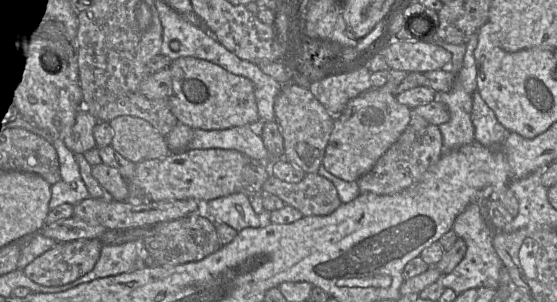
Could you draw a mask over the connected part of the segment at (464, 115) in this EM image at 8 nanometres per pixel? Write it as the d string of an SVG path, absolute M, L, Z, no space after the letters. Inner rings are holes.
M475 32L466 46L463 65L455 76L455 83L449 92L436 92L434 101L445 104L450 113L448 122L439 125L445 151L455 150L475 141L471 120L472 95L477 90L477 69L474 50L478 44Z

